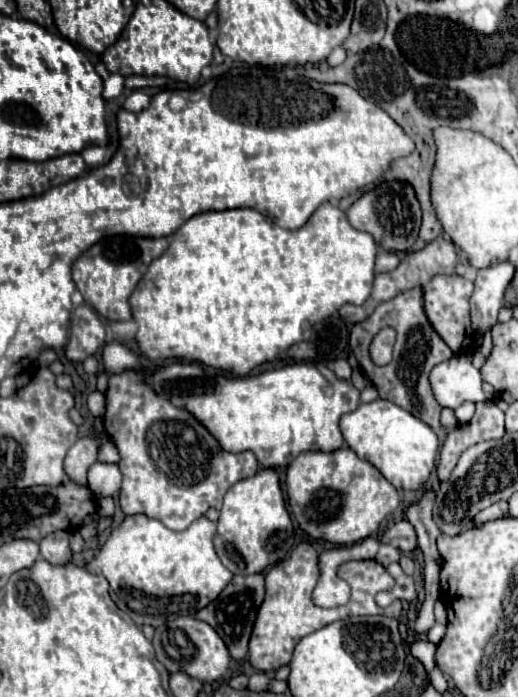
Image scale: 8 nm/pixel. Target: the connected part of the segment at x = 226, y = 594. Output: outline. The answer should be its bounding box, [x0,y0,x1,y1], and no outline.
[195,573,265,661]

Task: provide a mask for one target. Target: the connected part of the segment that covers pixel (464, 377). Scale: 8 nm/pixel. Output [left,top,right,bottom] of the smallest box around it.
[429,355,485,409]

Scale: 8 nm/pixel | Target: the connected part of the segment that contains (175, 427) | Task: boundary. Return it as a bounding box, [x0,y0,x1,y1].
[103,369,259,531]

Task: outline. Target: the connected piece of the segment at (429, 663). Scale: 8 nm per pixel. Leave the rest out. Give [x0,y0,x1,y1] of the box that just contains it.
[411,641,437,677]

